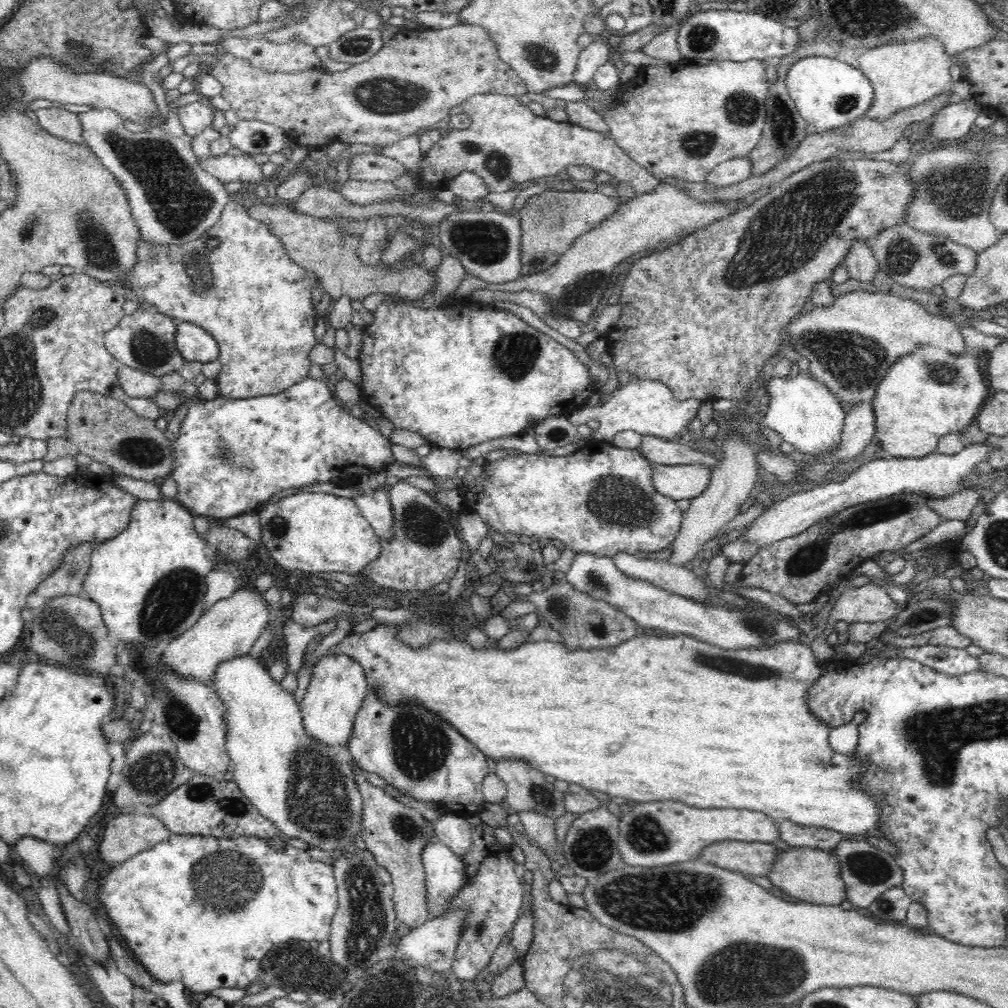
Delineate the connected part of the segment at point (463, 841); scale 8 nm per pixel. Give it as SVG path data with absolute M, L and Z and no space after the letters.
M442 809L442 814L434 822L434 828L437 840L455 852L462 861L464 854L473 844L471 826L466 821L466 817Z

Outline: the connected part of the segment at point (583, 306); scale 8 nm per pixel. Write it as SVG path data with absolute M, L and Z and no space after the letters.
M659 183L654 192L625 199L614 214L600 222L596 228L581 234L548 270L528 276L522 275L515 281L492 285L490 288L500 293L540 293L549 300L551 310L555 314L569 316L587 329L595 319L592 314L608 290L607 285L611 284L608 278L612 270L622 260L640 250L652 250L669 236L691 235L715 220L730 216L736 212L736 204L738 200L698 202L675 184Z

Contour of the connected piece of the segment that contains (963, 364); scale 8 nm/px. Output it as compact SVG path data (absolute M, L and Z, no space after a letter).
M920 344L914 352L896 360L882 382L876 388L872 399L872 409L875 416L876 438L886 454L900 458L924 458L937 450L940 438L946 434L961 433L970 422L973 422L983 407L990 388L980 373L978 351L967 349L962 354L952 354L947 350Z

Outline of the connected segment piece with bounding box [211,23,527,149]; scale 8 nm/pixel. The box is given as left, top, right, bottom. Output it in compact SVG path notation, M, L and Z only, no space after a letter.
M462 24L450 28L442 28L442 30L432 30L427 28L420 28L412 26L406 31L397 30L394 33L392 42L383 46L383 48L372 58L362 62L358 65L352 65L344 72L336 72L330 74L323 69L304 70L300 73L282 73L274 72L268 73L262 69L256 69L250 65L250 62L240 59L231 53L219 53L219 59L212 67L212 77L216 78L222 86L222 98L226 99L230 104L232 110L236 113L239 120L255 120L262 121L266 124L272 124L280 127L286 131L292 143L305 145L308 147L319 147L322 145L330 145L337 141L342 143L361 143L363 145L373 146L375 149L396 145L402 138L407 138L410 134L416 134L422 128L434 126L436 122L440 122L444 116L448 116L450 109L457 104L462 104L468 97L476 94L505 94L506 96L516 96L527 93L526 84L520 79L520 76L509 66L508 63L499 58L498 50L495 42L491 40L491 35L488 30L480 26Z

